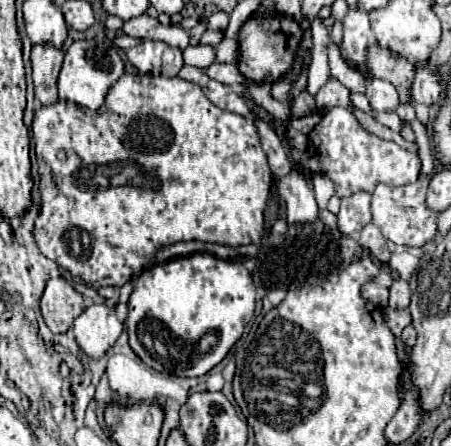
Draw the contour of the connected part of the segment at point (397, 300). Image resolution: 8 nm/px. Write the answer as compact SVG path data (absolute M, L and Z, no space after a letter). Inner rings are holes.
M396 279L390 287L390 307L392 309L406 309L410 305L410 285L404 279Z

